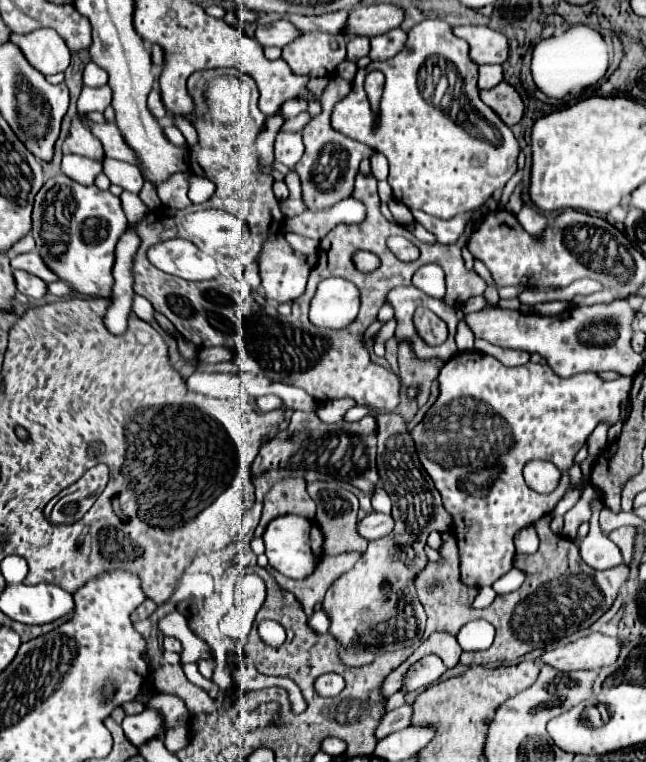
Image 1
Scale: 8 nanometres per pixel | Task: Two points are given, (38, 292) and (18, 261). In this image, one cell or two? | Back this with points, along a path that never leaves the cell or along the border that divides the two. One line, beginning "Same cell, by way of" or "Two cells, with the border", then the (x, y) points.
Two cells, with the border (12, 269), (24, 270), (29, 272), (29, 274), (33, 274), (33, 276), (38, 276), (47, 285)

